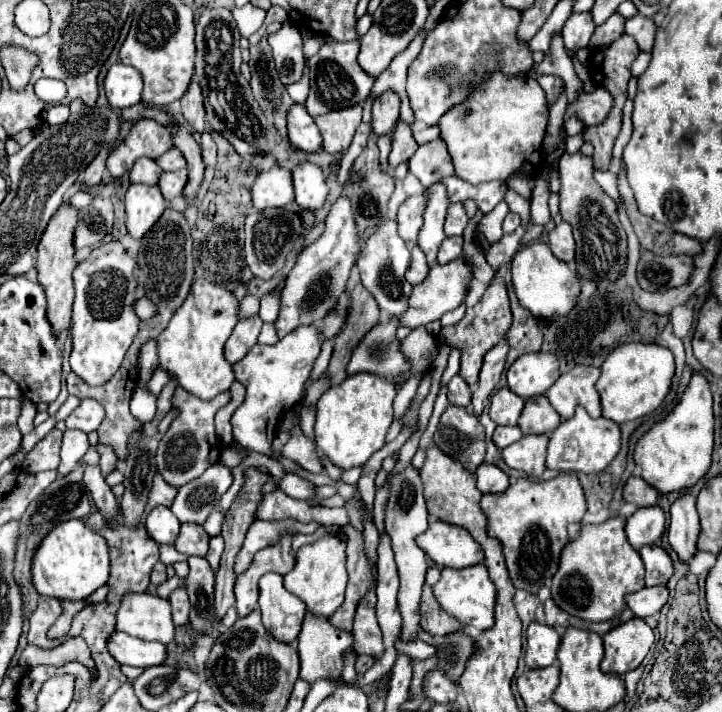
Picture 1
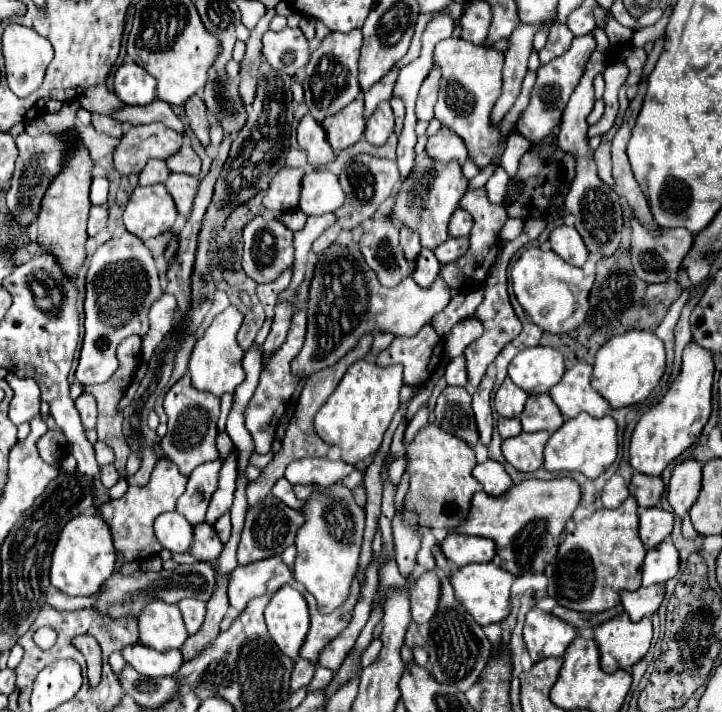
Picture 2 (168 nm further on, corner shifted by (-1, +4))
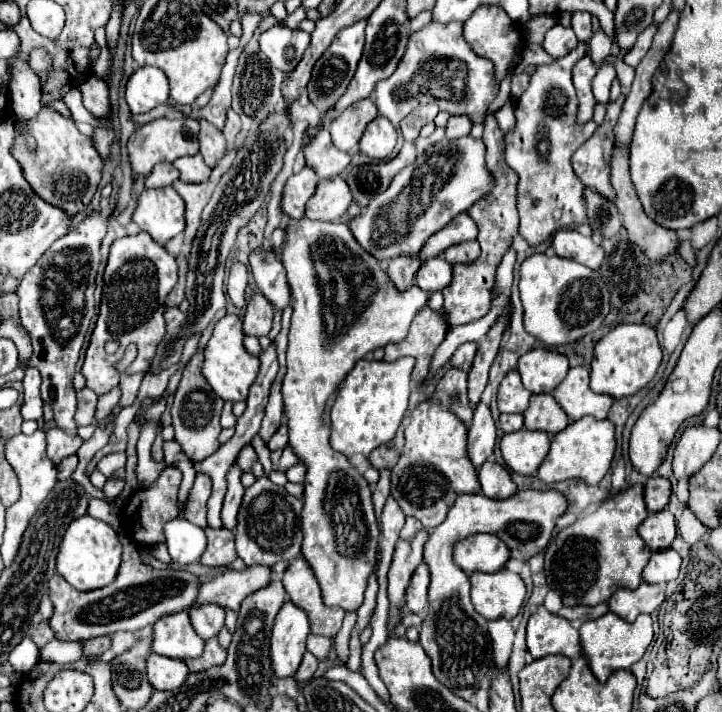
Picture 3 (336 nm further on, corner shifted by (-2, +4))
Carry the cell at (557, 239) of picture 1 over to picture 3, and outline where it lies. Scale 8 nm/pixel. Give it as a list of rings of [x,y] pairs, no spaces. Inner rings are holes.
[[[572,228],[558,230],[552,238],[552,248],[558,256],[576,260],[592,270],[598,270],[604,260],[602,246],[594,244],[594,240],[590,236],[582,236],[580,232],[576,232]]]

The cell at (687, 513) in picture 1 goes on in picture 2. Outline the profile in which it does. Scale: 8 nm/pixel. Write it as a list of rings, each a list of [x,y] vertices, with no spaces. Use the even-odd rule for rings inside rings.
[[[685,460],[675,466],[667,488],[667,500],[673,512],[683,518],[697,502],[701,492],[701,464],[697,460]]]

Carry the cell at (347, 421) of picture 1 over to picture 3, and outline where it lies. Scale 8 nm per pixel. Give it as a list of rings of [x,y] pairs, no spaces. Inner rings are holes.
[[[400,358],[396,362],[360,360],[342,382],[330,410],[332,448],[350,458],[352,454],[368,456],[374,448],[390,442],[408,408],[412,368],[414,368],[412,358]]]

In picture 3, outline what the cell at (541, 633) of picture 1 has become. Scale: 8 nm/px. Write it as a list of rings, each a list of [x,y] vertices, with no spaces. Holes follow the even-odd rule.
[[[540,606],[528,620],[528,652],[534,658],[562,654],[568,658],[580,656],[580,636],[574,624]]]

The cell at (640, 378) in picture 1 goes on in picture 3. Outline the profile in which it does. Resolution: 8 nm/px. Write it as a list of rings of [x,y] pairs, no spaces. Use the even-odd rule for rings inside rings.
[[[620,324],[602,336],[594,348],[590,388],[612,398],[622,398],[644,388],[656,374],[662,362],[662,348],[658,344],[656,332],[644,324]]]

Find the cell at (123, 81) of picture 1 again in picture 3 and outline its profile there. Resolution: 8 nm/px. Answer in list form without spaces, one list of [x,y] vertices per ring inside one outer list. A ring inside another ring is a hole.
[[[154,66],[138,68],[126,84],[126,102],[132,114],[150,112],[152,108],[164,104],[168,96],[168,78],[160,68]]]

